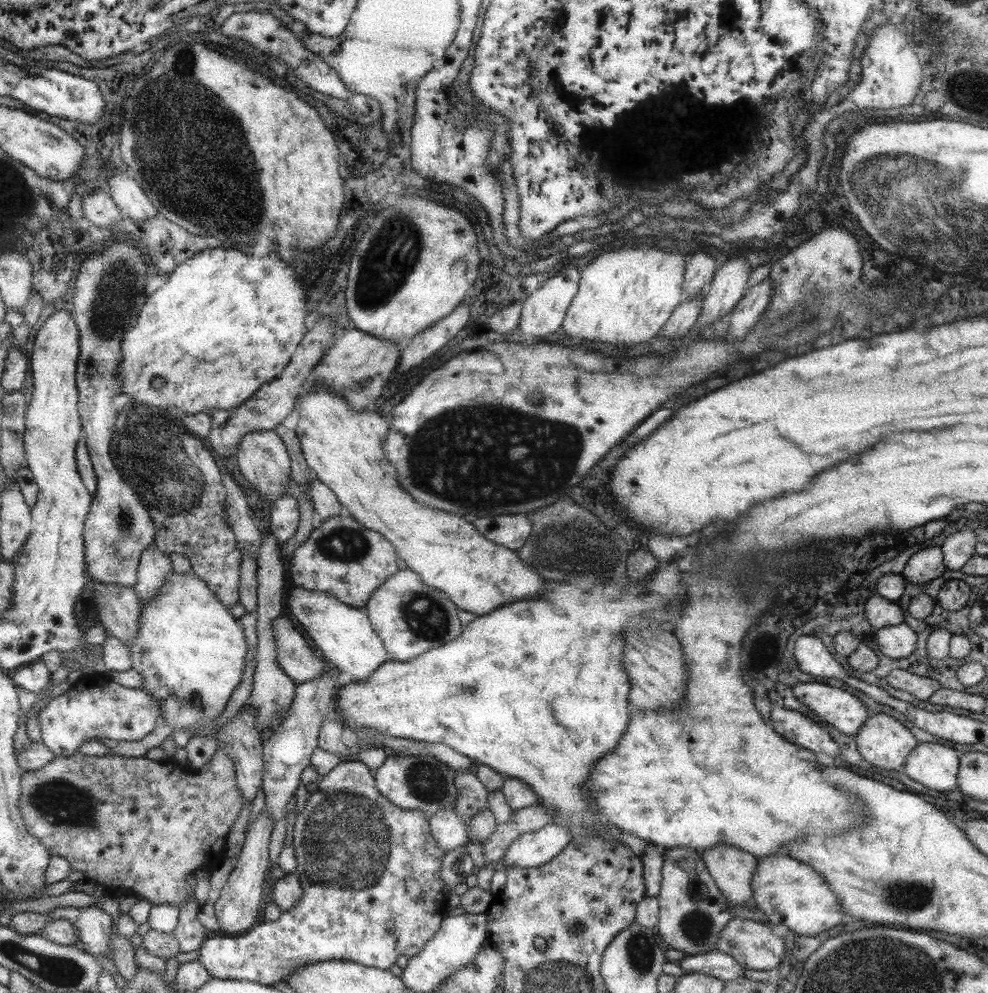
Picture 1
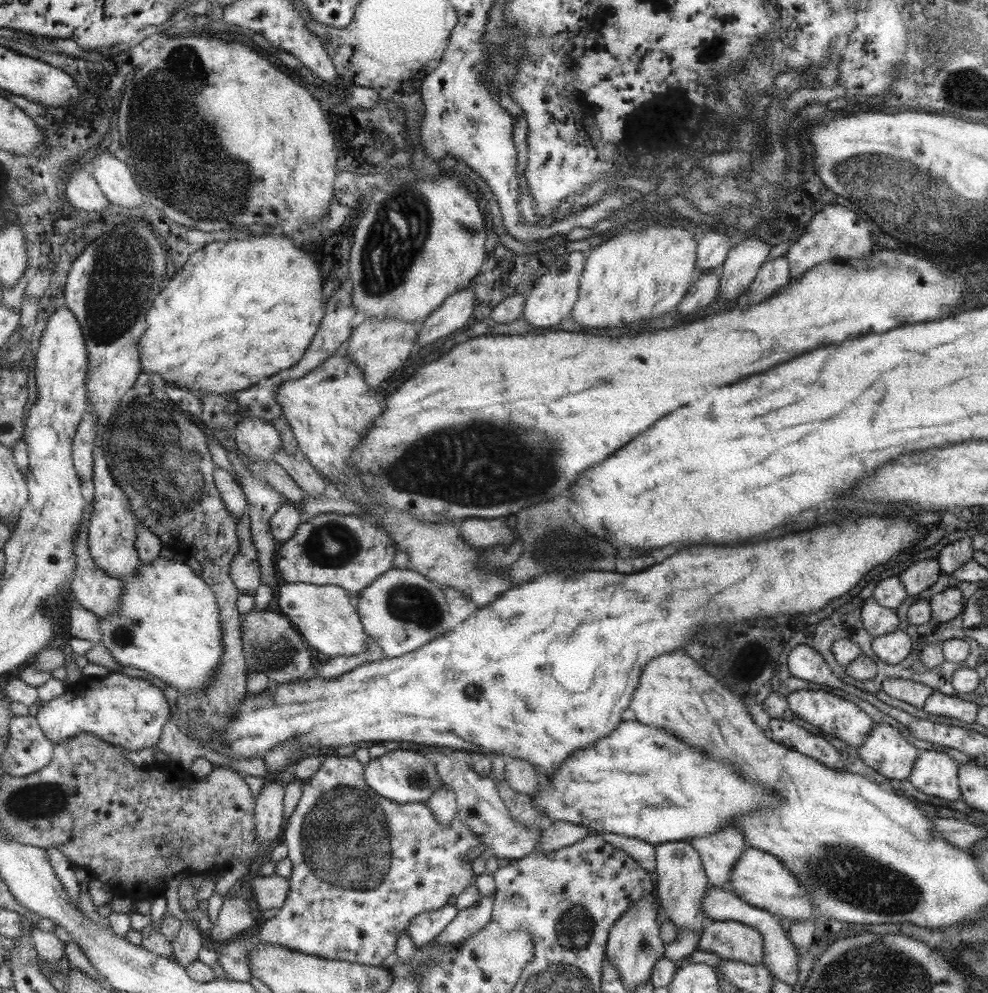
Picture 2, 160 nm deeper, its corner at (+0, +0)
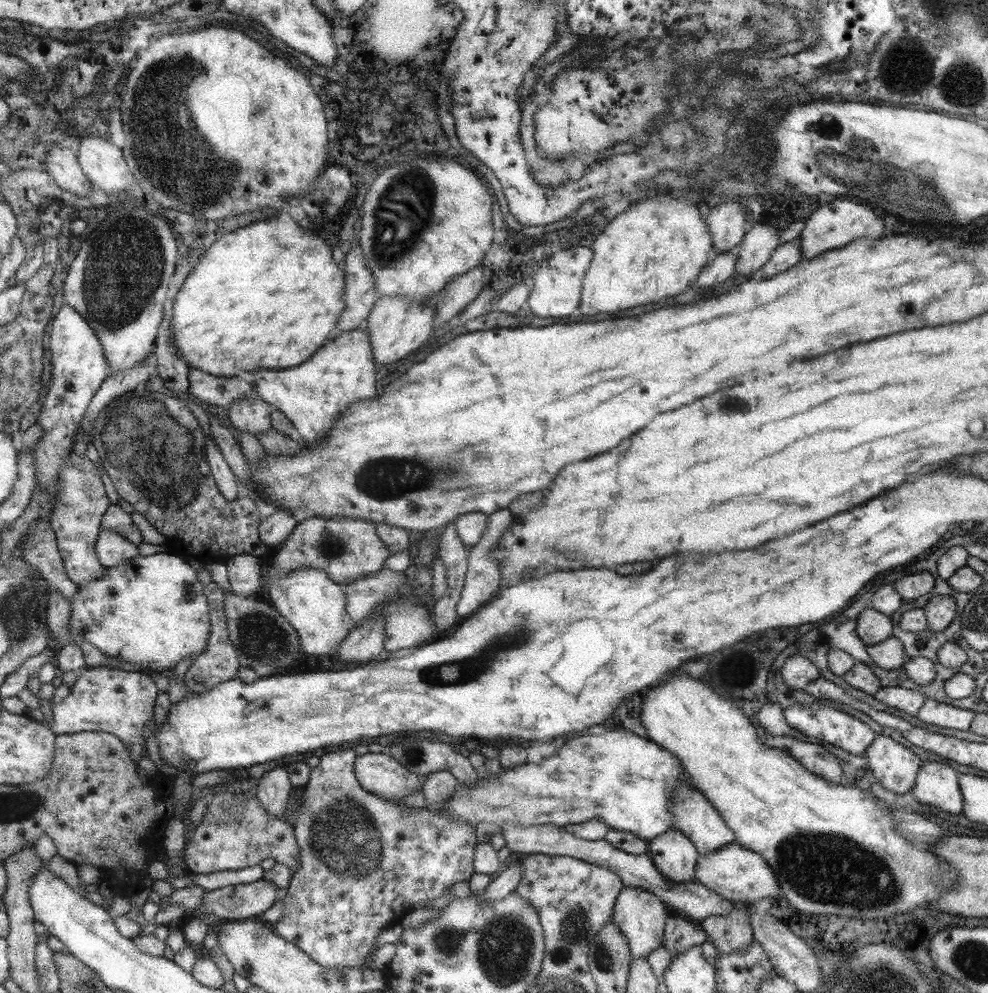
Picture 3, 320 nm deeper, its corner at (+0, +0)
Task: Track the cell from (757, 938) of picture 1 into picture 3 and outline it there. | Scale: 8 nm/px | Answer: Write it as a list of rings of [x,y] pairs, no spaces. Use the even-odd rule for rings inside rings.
[[[735,904],[727,914],[709,915],[700,923],[709,941],[721,954],[743,951],[753,942],[751,904]]]

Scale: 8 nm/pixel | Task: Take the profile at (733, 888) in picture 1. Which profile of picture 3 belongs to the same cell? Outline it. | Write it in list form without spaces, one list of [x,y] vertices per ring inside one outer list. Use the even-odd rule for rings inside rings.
[[[679,784],[670,800],[670,812],[673,812],[674,815],[673,828],[693,842],[698,856],[707,856],[707,854],[719,850],[721,846],[727,846],[727,844],[734,842],[734,834],[727,828],[719,813],[696,789],[689,790],[687,786]]]

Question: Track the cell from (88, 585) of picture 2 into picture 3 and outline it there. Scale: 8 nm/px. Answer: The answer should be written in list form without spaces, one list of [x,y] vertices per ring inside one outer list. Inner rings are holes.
[[[71,452],[70,459],[62,464],[58,480],[58,501],[51,516],[54,532],[58,536],[67,574],[77,584],[88,583],[99,578],[104,566],[98,557],[96,544],[102,530],[105,513],[113,502],[109,501],[101,472],[97,463]]]

